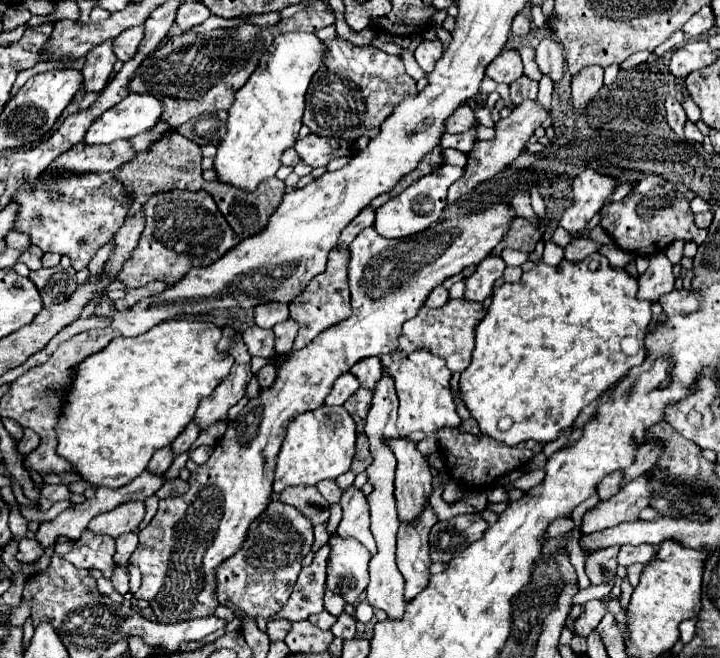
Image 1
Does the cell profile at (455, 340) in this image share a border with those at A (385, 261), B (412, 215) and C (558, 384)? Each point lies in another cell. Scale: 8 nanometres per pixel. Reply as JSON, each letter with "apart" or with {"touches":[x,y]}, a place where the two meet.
{"A":{"touches":[402,326]},"B":"apart","C":{"touches":[473,343]}}

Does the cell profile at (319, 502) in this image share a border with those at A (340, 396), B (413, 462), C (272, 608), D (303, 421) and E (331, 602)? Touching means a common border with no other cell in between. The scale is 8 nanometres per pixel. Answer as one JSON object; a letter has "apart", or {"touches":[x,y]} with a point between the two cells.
{"A":"apart","B":"apart","C":{"touches":[304,515]},"D":{"touches":[294,486]},"E":"apart"}

